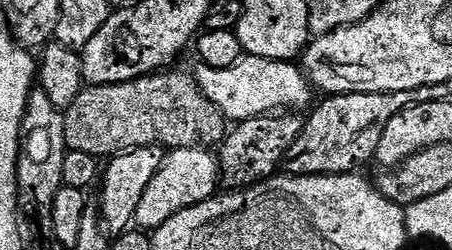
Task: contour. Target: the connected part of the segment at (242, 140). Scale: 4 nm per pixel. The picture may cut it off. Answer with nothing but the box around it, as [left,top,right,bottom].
[218,114,304,190]

